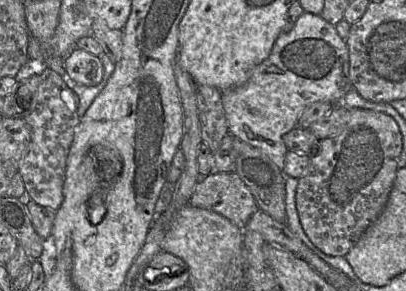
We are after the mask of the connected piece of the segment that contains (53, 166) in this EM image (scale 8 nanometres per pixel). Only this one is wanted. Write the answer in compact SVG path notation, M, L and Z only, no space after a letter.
M50 68L40 74L39 87L30 113L24 117L31 128L31 142L20 162L19 174L26 189L26 197L34 203L57 210L64 199L63 184L66 162L74 137L75 127L80 121L76 113L74 93L63 77Z

